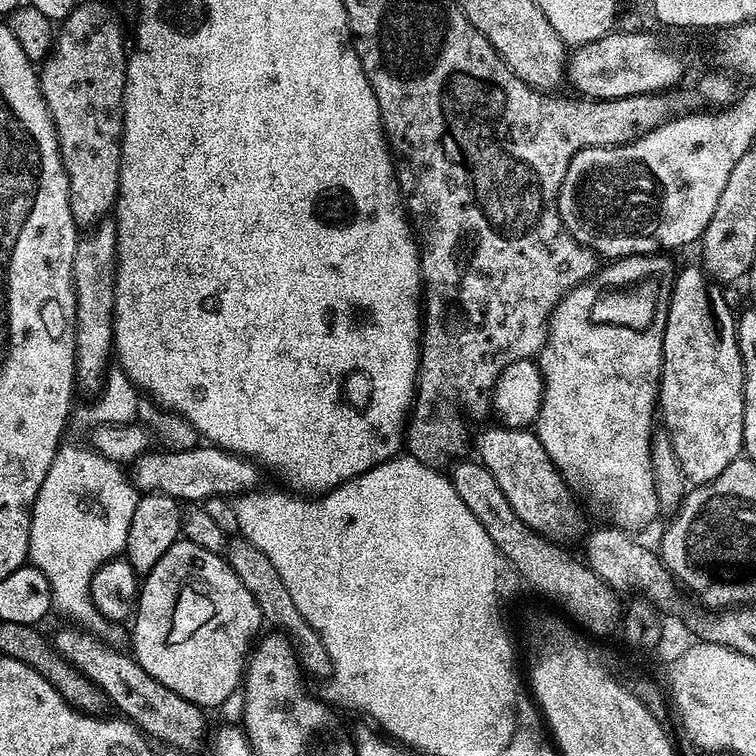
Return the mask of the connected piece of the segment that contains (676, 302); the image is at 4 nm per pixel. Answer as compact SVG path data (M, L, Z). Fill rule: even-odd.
M695 267L681 272L679 269L672 282L658 393L658 416L664 419L663 431L668 433L674 454L678 454L685 481L692 486L718 478L744 452L744 363L736 337L737 317L734 312L732 316L727 298L720 293L721 285L713 282L703 267Z

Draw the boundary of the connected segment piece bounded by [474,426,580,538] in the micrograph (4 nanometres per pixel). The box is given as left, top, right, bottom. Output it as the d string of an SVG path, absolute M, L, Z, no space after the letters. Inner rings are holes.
M495 427L486 429L477 440L475 437L474 452L476 448L480 463L494 474L494 482L498 482L502 494L506 494L506 502L510 502L514 514L518 514L526 526L550 538L574 535L580 528L580 516L568 502L565 477L554 466L550 454L546 454L546 446L542 446L535 431Z

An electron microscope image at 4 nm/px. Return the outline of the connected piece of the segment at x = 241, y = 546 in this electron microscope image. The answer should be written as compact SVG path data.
M243 538L233 539L229 543L226 549L226 559L228 565L238 574L238 578L242 578L242 586L246 586L246 590L250 590L254 602L258 602L261 617L267 623L269 620L276 627L273 629L279 630L291 639L301 669L309 677L311 677L310 675L331 677L330 654L326 654L326 646L322 646L322 638L318 638L318 630L314 630L314 626L310 626L310 622L306 622L306 618L302 618L302 613L298 610L294 598L290 598L289 592L286 591L286 582L282 582L278 570L274 570L274 562L270 562L270 558L266 558L266 554L262 554L262 550L258 550L258 546L254 546L249 540Z

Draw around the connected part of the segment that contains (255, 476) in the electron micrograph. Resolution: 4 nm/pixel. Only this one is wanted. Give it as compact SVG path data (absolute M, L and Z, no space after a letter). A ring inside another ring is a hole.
M197 446L187 448L185 452L159 451L139 456L136 463L131 465L130 479L141 493L158 491L181 502L203 502L211 496L242 496L259 485L256 483L260 480L261 469L237 452L228 452L215 446Z

